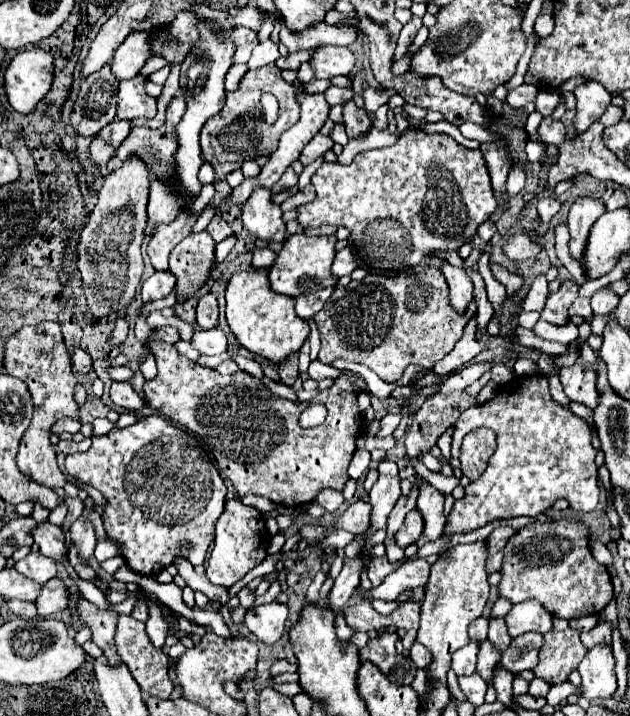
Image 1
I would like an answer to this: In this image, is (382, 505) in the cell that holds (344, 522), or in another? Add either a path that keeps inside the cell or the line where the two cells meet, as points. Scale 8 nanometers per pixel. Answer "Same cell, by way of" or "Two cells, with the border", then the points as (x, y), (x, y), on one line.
Two cells, with the border (365, 535), (370, 530), (371, 527), (370, 515), (372, 512), (372, 506), (370, 501), (368, 500)

